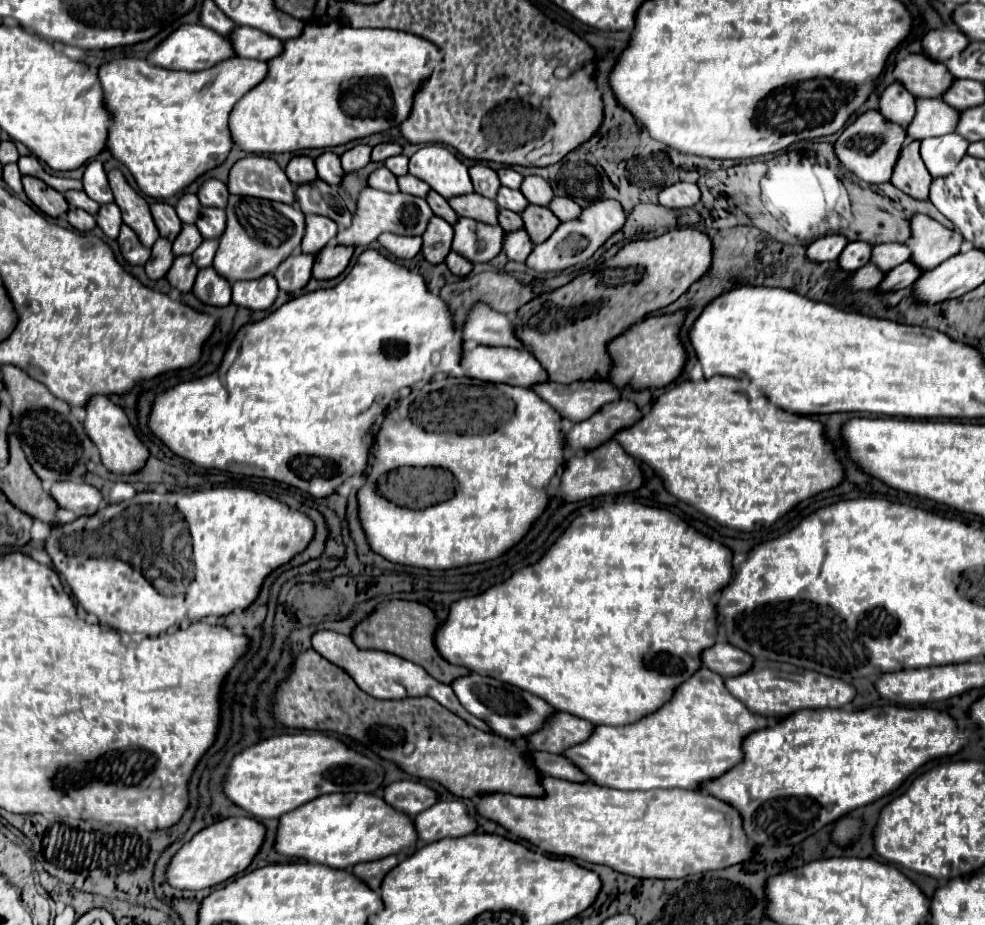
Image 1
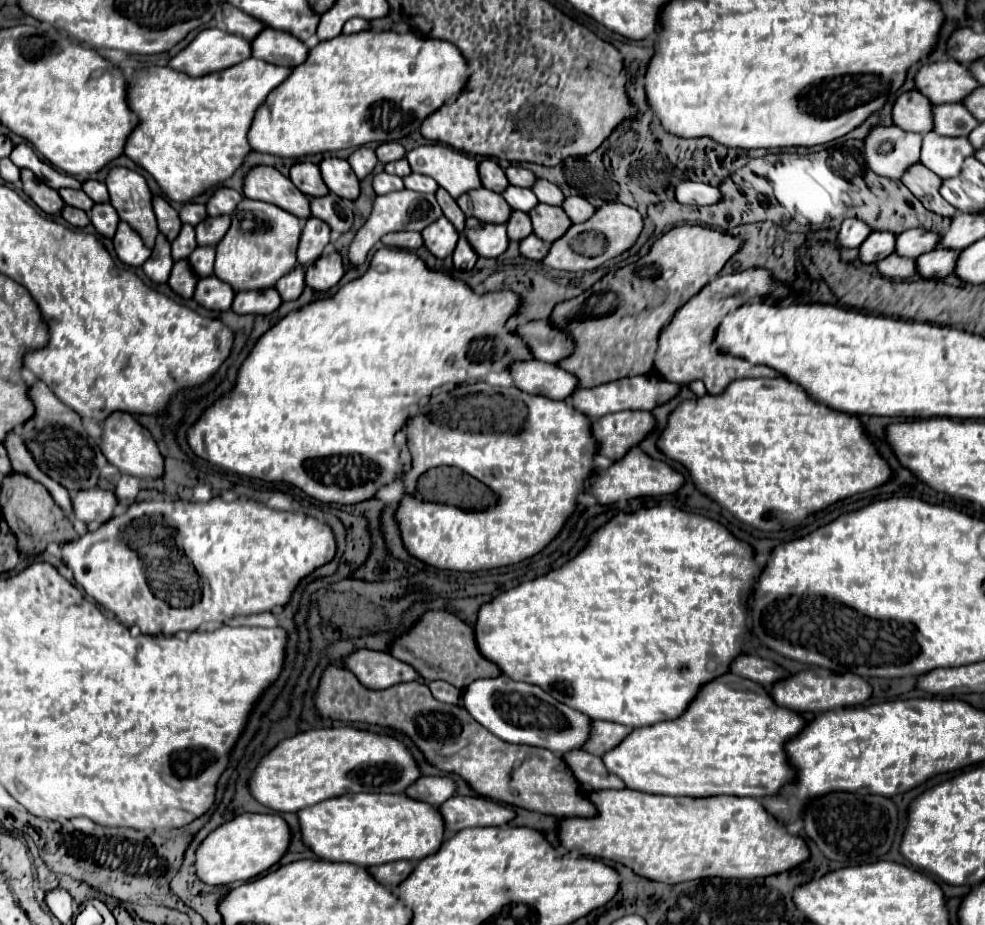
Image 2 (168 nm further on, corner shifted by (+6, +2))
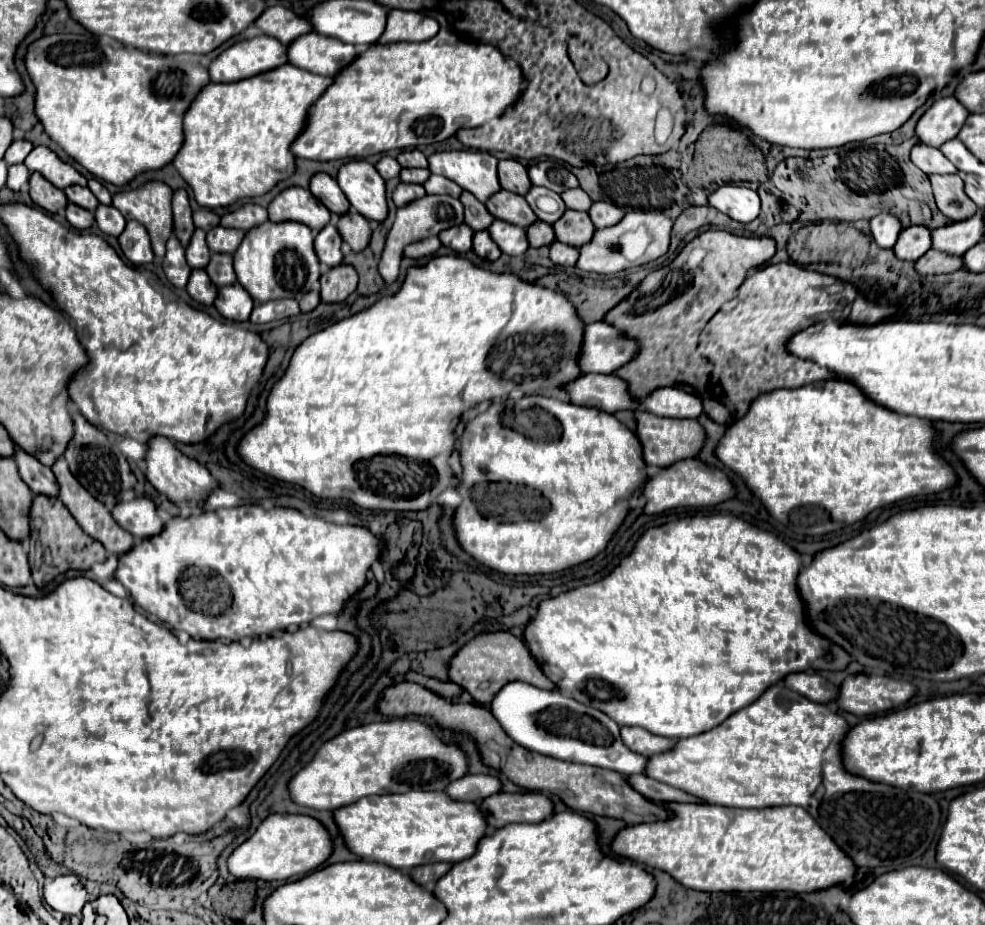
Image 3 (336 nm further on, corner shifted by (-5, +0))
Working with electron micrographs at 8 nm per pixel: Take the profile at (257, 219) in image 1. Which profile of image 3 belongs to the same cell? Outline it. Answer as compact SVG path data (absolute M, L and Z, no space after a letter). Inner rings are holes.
M263 222L245 232L243 244L233 254L237 282L255 302L277 298L299 300L309 290L319 290L319 260L313 250L313 232L301 222Z

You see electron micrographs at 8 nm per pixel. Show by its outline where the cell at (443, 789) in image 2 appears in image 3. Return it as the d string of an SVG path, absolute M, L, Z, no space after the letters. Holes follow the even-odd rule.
M467 774L465 778L459 778L451 784L445 786L445 794L449 798L461 800L461 802L481 802L481 798L487 798L489 794L499 792L501 782L493 776L485 776L485 774Z

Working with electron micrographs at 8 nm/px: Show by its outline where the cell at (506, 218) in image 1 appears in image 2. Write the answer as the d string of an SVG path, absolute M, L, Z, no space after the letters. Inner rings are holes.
M514 210L512 212L512 216L510 216L510 220L508 220L508 238L510 240L524 240L526 236L530 236L532 234L532 220L530 220L530 216L528 214L524 214L524 212L518 212L518 210Z

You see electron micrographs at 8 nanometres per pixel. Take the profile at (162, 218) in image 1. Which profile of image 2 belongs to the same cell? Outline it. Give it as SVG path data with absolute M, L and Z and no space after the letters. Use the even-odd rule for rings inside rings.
M156 196L152 204L154 204L154 212L156 212L156 218L158 218L160 232L172 242L182 228L182 220L180 220L178 212L162 196Z

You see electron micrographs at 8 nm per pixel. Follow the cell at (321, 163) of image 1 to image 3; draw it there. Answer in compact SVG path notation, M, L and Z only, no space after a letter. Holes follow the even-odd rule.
M351 160L343 164L337 174L337 184L359 214L363 214L367 220L385 220L385 182L369 162Z

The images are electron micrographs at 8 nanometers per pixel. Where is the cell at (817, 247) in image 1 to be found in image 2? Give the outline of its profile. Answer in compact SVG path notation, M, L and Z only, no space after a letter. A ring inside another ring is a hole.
M848 218L842 222L838 232L838 244L844 248L858 248L866 236L870 236L870 226L858 218Z

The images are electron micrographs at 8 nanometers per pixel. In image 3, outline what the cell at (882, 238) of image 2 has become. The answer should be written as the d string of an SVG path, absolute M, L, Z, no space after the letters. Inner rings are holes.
M909 226L901 230L893 252L899 260L917 260L921 254L925 254L931 248L931 238L929 238L929 228L925 226Z

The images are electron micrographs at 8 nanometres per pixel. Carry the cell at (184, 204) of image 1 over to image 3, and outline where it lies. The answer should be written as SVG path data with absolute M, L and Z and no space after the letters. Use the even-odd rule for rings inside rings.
M201 208L201 210L193 212L193 222L195 222L197 228L203 228L207 232L207 230L211 230L211 228L215 228L219 224L219 216L215 212L211 212L211 210Z

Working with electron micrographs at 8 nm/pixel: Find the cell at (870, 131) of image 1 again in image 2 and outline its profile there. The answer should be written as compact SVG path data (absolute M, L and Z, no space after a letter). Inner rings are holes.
M898 126L874 128L864 142L864 154L868 168L880 176L898 180L906 168L918 164L918 152L922 146L922 136L914 132L904 132Z

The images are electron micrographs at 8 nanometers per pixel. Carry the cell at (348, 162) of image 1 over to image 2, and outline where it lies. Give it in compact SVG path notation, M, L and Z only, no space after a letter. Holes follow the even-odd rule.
M358 148L350 158L348 158L348 162L350 162L350 166L352 166L352 170L356 172L356 176L362 180L362 178L366 178L368 174L372 174L372 170L376 168L376 164L378 164L378 158L374 156L374 150L372 148Z

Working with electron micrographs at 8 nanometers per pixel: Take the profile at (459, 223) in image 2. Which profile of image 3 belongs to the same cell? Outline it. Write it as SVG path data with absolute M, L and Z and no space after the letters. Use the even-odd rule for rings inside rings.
M461 192L459 200L461 200L463 208L465 208L465 224L467 224L471 230L475 230L475 232L487 230L489 224L493 222L493 216L487 212L485 204L481 204L481 202L479 202L477 198L473 198L473 194L469 194L469 192Z

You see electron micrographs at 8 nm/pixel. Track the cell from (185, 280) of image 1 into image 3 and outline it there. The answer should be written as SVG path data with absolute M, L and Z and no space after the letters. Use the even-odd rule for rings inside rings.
M197 268L191 272L191 278L187 282L187 292L189 296L205 306L211 306L215 296L217 296L217 286L213 286L211 278L205 274L205 270Z

